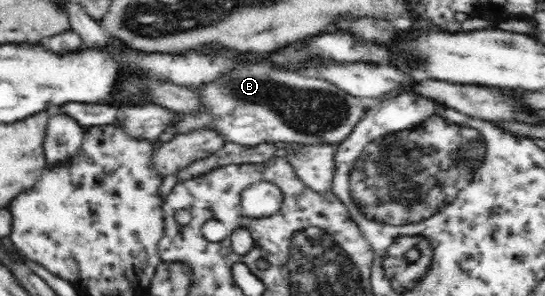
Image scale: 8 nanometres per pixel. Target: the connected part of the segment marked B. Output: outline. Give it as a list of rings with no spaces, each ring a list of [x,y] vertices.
[[[242,60],[240,65],[231,73],[227,73],[221,79],[215,79],[215,83],[207,83],[195,92],[201,93],[201,101],[205,103],[205,107],[201,107],[203,111],[209,111],[207,115],[185,115],[185,113],[175,113],[177,123],[169,125],[161,135],[161,142],[171,141],[173,135],[187,133],[195,129],[203,129],[203,127],[211,127],[217,129],[225,141],[239,144],[240,146],[255,147],[261,143],[330,143],[331,145],[339,145],[347,139],[347,135],[355,129],[355,125],[359,120],[363,119],[363,115],[372,103],[370,101],[361,101],[358,97],[353,97],[339,86],[313,77],[303,72],[293,72],[291,69],[279,68],[273,61],[249,61]]]

